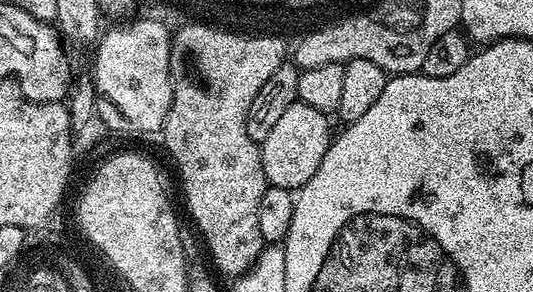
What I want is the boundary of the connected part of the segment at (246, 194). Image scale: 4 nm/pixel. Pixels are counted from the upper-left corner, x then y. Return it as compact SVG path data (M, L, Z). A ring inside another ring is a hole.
M194 27L191 30L185 30L185 33L177 38L177 43L173 50L173 74L169 77L173 84L173 99L169 101L169 111L165 116L165 123L161 127L160 137L165 137L165 146L169 149L169 154L173 157L173 162L177 165L177 170L181 173L181 186L185 189L185 202L189 205L189 214L193 217L193 222L197 225L199 233L205 237L205 242L209 245L209 254L213 257L212 265L222 270L225 274L240 276L253 265L253 261L260 256L263 243L261 233L259 232L259 200L263 196L266 188L265 173L261 163L261 147L253 142L247 136L245 119L249 117L249 105L253 103L254 96L263 88L263 84L279 68L286 58L281 55L281 43L272 39L244 39L226 37L226 34L213 33L211 30L203 30L201 27Z

